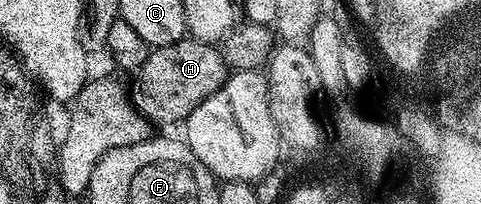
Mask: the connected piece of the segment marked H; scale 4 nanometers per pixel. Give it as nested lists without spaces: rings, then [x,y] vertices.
[[[185,38],[170,46],[153,48],[149,51],[146,62],[135,73],[136,85],[131,85],[132,104],[150,122],[176,124],[187,120],[210,94],[227,83],[230,75],[224,53],[216,44],[205,44],[203,40]]]

